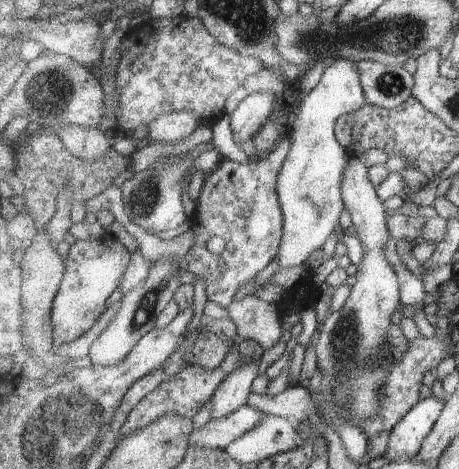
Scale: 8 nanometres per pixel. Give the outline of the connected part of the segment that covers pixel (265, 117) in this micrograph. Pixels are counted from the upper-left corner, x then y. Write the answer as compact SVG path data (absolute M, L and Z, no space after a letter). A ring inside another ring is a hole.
M251 93L232 112L232 129L241 148L251 151L251 138L269 121L273 102L278 98L267 93Z

